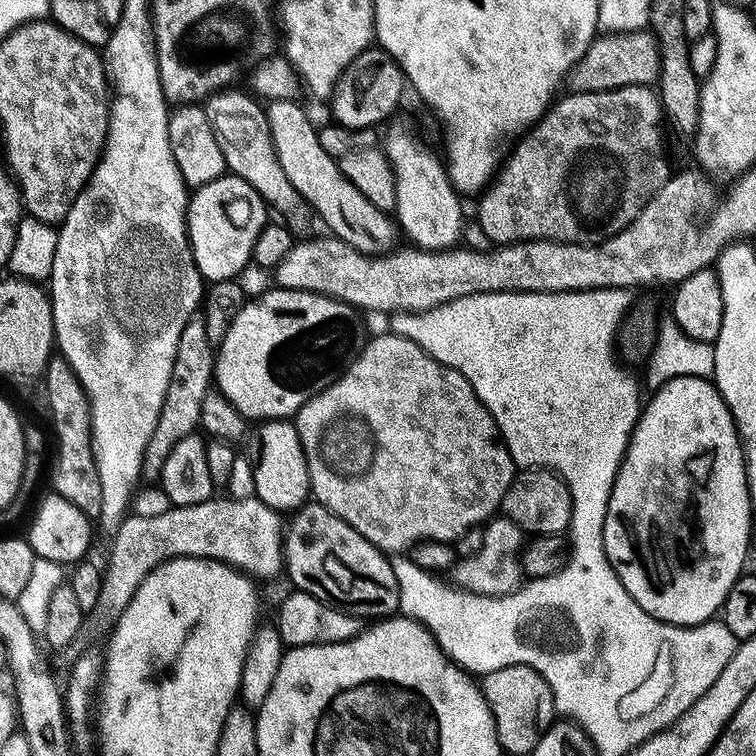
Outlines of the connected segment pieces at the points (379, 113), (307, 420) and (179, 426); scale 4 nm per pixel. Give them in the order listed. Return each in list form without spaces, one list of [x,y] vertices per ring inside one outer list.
[[[369,46],[364,49],[362,54],[358,54],[358,58],[354,58],[354,62],[350,62],[350,66],[346,66],[346,70],[342,70],[338,82],[332,88],[330,97],[331,119],[343,128],[376,128],[380,126],[380,123],[383,125],[393,115],[391,112],[399,106],[400,99],[404,96],[404,88],[406,92],[404,71],[396,64],[396,59],[379,46]]]
[[[395,334],[372,336],[364,345],[356,361],[326,390],[312,396],[294,417],[298,430],[298,438],[302,442],[302,450],[306,454],[308,467],[308,487],[315,503],[326,506],[338,518],[342,518],[362,538],[369,540],[374,547],[385,554],[404,554],[415,548],[419,540],[442,540],[455,542],[464,536],[468,528],[483,525],[497,515],[502,498],[516,477],[518,466],[508,453],[508,448],[500,438],[494,418],[490,410],[474,394],[470,382],[458,370],[439,364],[429,352],[423,352],[417,344]]]
[[[194,315],[190,318],[190,322],[186,322],[182,335],[178,337],[174,370],[170,370],[170,386],[166,386],[166,398],[158,414],[158,424],[154,426],[154,434],[150,434],[150,442],[146,446],[146,454],[142,462],[142,476],[145,481],[155,481],[163,469],[166,458],[170,455],[170,450],[173,450],[182,438],[186,438],[200,428],[202,402],[213,387],[215,371],[216,353],[210,338],[206,338],[206,322],[203,315]]]

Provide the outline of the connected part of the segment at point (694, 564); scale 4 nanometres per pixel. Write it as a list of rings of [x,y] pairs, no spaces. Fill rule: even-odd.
[[[702,377],[670,378],[660,388],[655,389],[651,395],[652,397],[649,400],[647,397],[646,403],[640,409],[640,417],[636,419],[632,436],[628,439],[628,449],[624,451],[624,460],[620,463],[620,469],[614,478],[614,484],[610,490],[610,500],[606,506],[606,518],[604,519],[604,549],[606,550],[606,558],[610,562],[610,566],[614,566],[622,586],[626,586],[630,598],[634,598],[634,602],[638,602],[638,606],[642,606],[642,610],[646,610],[646,614],[650,614],[655,620],[661,620],[667,624],[676,624],[679,628],[691,628],[693,624],[705,624],[707,620],[713,619],[723,609],[726,594],[730,594],[730,586],[734,586],[736,579],[745,571],[744,559],[748,556],[748,539],[752,536],[752,504],[754,504],[754,497],[748,493],[748,475],[744,465],[744,447],[741,446],[740,436],[736,433],[736,423],[732,421],[730,410],[726,406],[724,399],[720,397],[720,391],[716,389],[716,385],[711,379],[704,379]]]

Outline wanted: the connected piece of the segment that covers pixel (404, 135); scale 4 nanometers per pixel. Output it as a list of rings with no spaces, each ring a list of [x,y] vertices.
[[[393,119],[387,125],[388,137],[383,137],[382,151],[388,157],[396,179],[396,206],[394,220],[399,231],[409,236],[411,243],[425,250],[447,250],[457,243],[464,212],[460,209],[461,197],[448,178],[445,165],[424,144],[419,144],[408,133],[402,121]]]

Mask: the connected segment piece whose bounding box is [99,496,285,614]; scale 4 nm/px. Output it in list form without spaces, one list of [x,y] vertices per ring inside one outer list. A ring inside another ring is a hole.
[[[256,496],[250,498],[211,498],[197,505],[172,506],[164,514],[152,518],[133,514],[125,516],[122,526],[111,535],[112,549],[108,552],[108,568],[103,569],[103,585],[99,607],[113,608],[113,613],[123,612],[124,605],[134,598],[140,583],[150,575],[159,564],[174,558],[197,556],[203,560],[217,560],[231,568],[239,568],[246,576],[260,580],[272,580],[284,572],[284,529],[281,513],[266,506]]]

